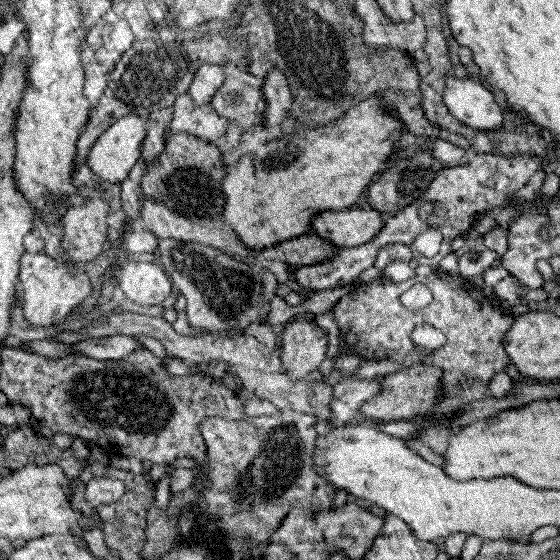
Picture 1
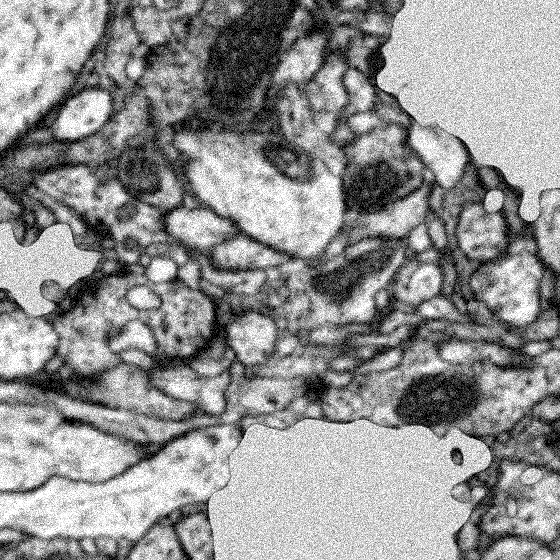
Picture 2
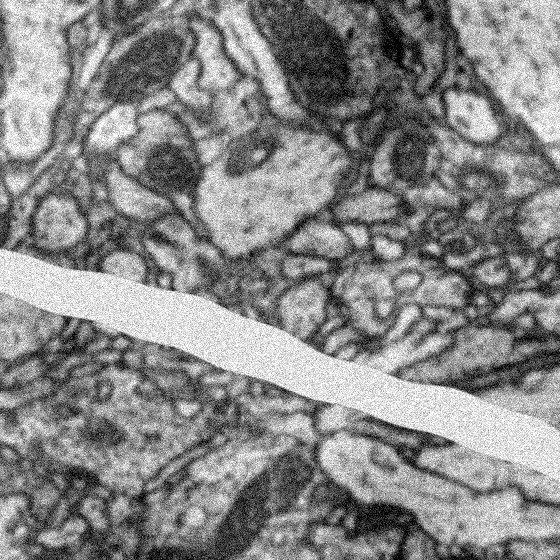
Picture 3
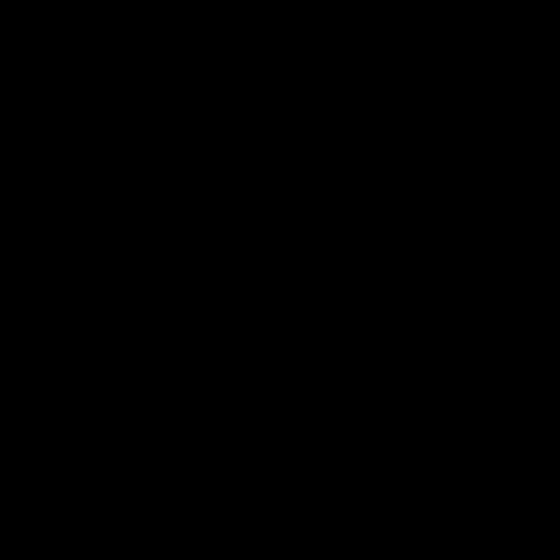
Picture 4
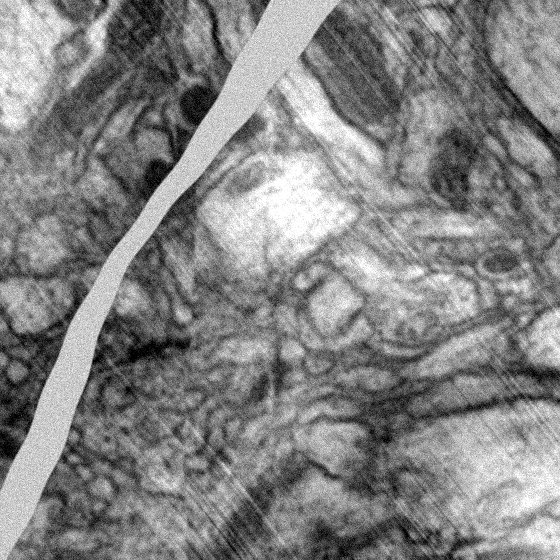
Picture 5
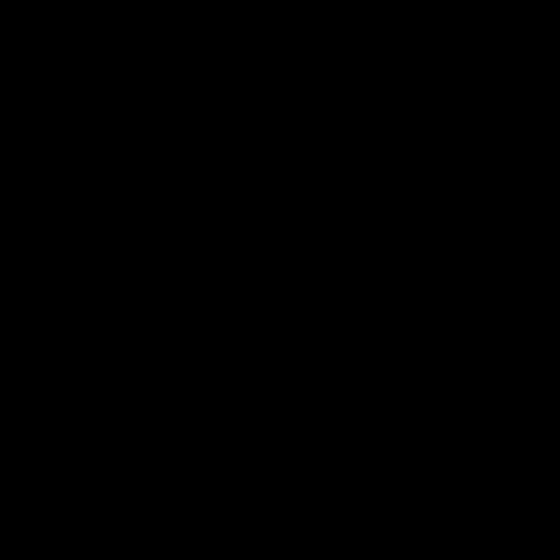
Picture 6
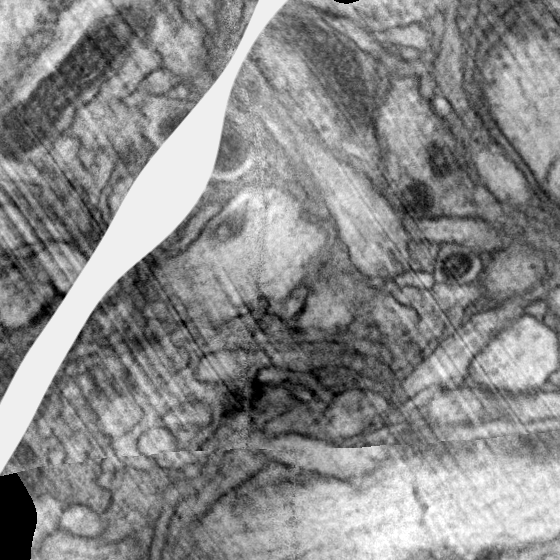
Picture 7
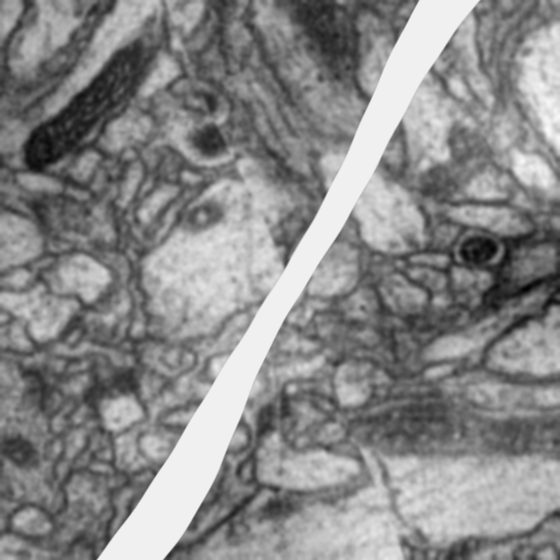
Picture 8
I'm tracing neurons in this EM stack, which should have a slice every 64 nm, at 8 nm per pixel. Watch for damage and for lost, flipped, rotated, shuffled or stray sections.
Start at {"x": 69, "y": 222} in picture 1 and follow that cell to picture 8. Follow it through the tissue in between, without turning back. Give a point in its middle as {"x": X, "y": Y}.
{"x": 8, "y": 240}

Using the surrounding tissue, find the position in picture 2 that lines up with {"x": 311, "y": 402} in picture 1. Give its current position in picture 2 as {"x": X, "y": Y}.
{"x": 248, "y": 402}

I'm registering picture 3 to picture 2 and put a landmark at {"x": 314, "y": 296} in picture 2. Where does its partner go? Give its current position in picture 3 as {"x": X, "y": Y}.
{"x": 235, "y": 279}

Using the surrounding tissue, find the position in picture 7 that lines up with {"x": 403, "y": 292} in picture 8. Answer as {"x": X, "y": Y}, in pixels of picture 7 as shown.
{"x": 396, "y": 317}

